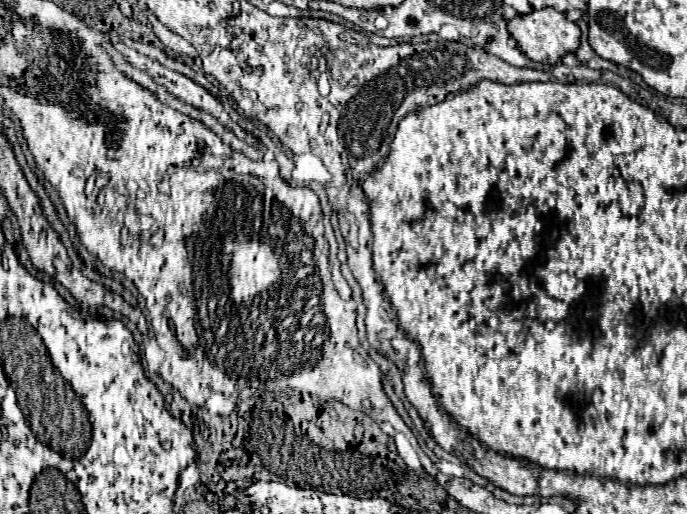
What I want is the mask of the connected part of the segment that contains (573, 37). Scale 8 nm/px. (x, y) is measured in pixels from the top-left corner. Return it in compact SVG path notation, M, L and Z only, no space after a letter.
M543 8L543 10L533 10L531 14L519 16L509 20L507 24L511 36L517 40L517 44L521 46L521 50L535 62L541 64L559 64L561 58L565 54L571 54L579 48L579 40L581 40L581 30L575 22L567 20L567 16L563 12L557 12L553 8Z

